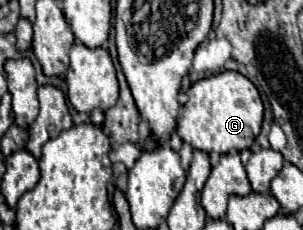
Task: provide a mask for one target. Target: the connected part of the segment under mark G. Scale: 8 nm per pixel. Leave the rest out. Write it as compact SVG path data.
M225 71L219 75L205 77L191 85L187 91L187 105L181 109L177 121L177 133L181 141L189 143L191 149L199 149L205 153L239 153L243 149L251 149L263 121L263 103L257 87L235 71Z

